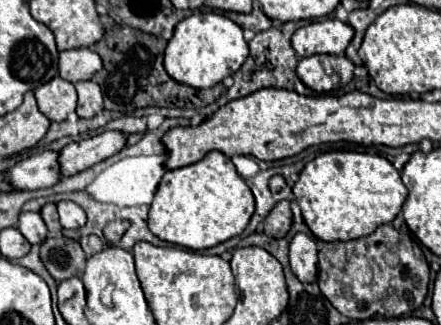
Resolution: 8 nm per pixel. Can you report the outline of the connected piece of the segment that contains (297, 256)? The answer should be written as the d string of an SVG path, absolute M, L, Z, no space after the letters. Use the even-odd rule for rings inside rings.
M297 233L289 247L291 269L301 283L317 281L317 241L305 233Z

